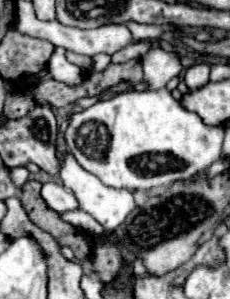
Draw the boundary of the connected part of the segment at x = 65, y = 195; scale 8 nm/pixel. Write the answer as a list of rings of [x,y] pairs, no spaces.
[[[58,181],[44,183],[40,189],[40,195],[46,201],[46,205],[50,209],[54,209],[56,213],[70,211],[70,209],[78,207],[78,201],[74,199],[74,195],[70,191],[66,191],[66,187],[62,187],[62,183],[58,183]]]

